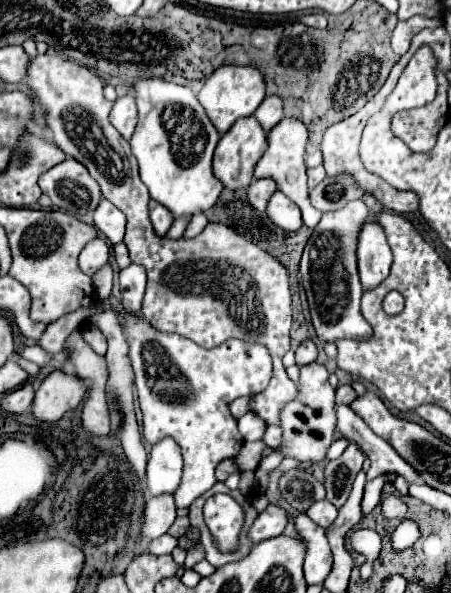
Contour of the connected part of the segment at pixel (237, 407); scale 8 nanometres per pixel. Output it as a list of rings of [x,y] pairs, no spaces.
[[[252,395],[240,397],[229,405],[229,409],[236,419],[250,411],[249,400],[251,397]]]

